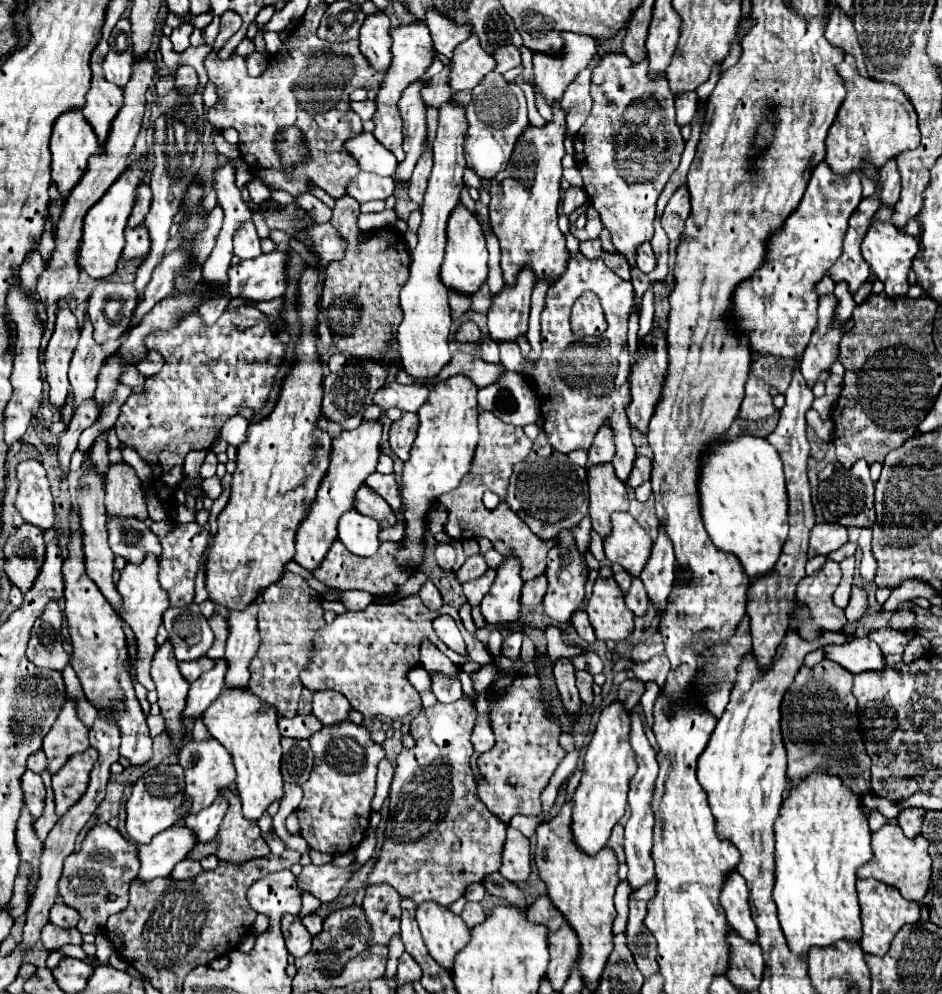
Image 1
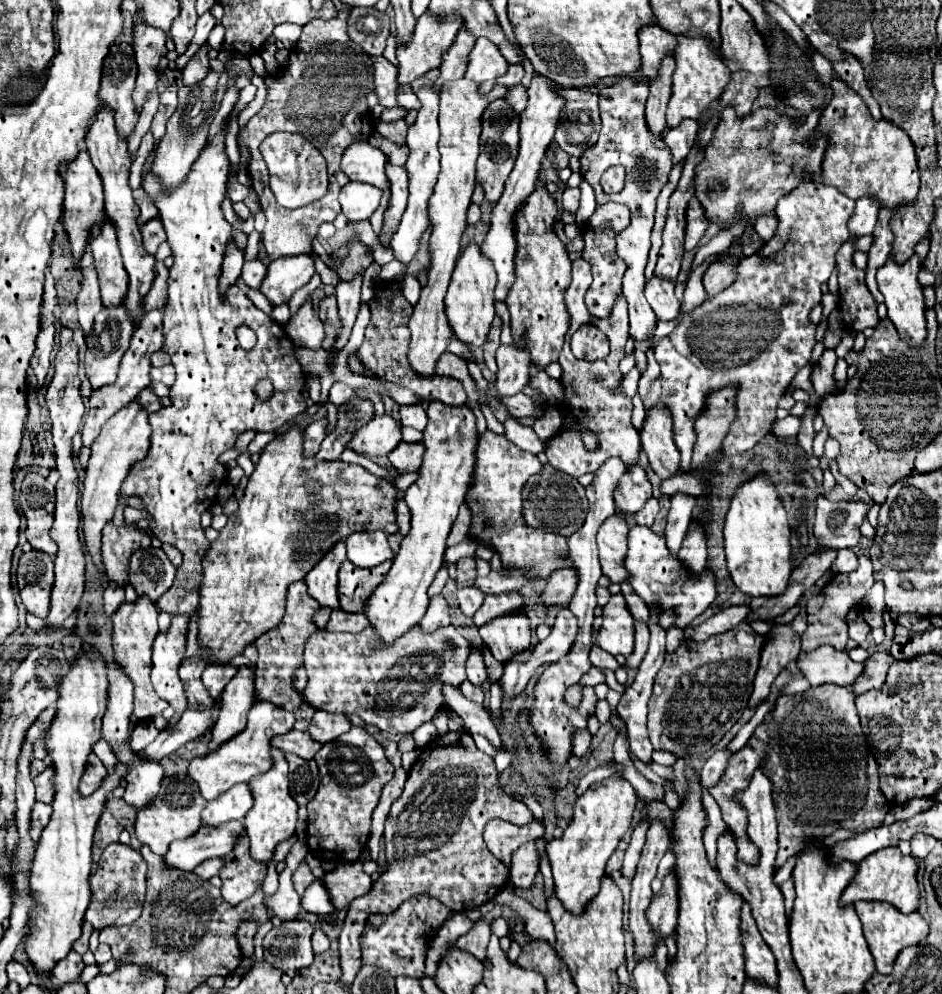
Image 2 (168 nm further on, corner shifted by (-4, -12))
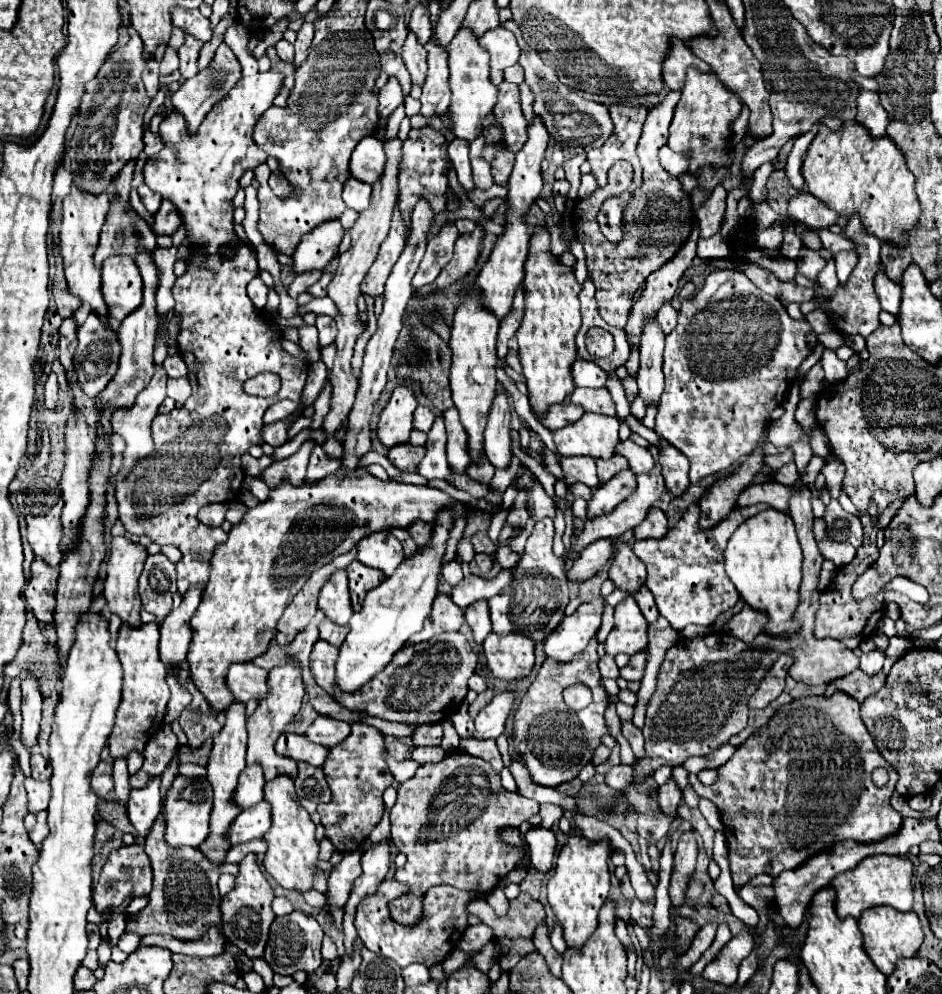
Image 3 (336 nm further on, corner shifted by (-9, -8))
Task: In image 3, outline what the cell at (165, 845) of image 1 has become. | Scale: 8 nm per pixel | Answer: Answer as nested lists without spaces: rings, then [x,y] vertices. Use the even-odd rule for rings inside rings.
[[[258,803],[256,807],[250,807],[246,811],[240,811],[240,815],[230,823],[226,841],[230,845],[248,843],[252,839],[260,839],[264,831],[270,827],[270,815],[268,815],[268,803]]]

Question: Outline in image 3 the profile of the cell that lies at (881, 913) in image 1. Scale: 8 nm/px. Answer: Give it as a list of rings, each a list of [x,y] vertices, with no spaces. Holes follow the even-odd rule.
[[[888,905],[866,909],[858,919],[858,927],[864,935],[864,947],[870,955],[870,959],[884,975],[890,975],[894,971],[894,965],[898,959],[914,957],[924,941],[924,931],[922,931],[922,923],[920,923],[918,915],[914,911],[902,913]]]

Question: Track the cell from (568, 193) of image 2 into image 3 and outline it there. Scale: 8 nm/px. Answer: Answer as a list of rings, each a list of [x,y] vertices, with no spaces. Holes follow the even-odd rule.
[[[582,175],[582,183],[580,183],[580,189],[578,189],[578,199],[584,199],[586,195],[590,195],[594,189],[596,189],[596,181],[592,175]]]

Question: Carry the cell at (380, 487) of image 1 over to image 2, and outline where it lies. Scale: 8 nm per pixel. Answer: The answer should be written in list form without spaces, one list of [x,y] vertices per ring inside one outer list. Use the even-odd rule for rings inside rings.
[[[403,499],[397,503],[397,525],[401,535],[407,535],[407,531],[411,529],[411,511]]]

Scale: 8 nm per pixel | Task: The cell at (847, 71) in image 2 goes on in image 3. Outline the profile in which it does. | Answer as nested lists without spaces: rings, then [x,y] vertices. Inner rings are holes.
[[[860,89],[860,93],[858,93],[856,121],[864,123],[864,127],[870,129],[872,137],[886,135],[888,115],[886,115],[886,109],[880,105],[880,99],[878,99],[876,91],[864,91],[864,89]]]

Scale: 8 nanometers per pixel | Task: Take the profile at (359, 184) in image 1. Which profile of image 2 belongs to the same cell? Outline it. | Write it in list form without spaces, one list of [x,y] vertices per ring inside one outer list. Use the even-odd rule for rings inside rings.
[[[347,183],[339,193],[339,203],[349,221],[369,219],[379,207],[383,191],[365,183]]]

